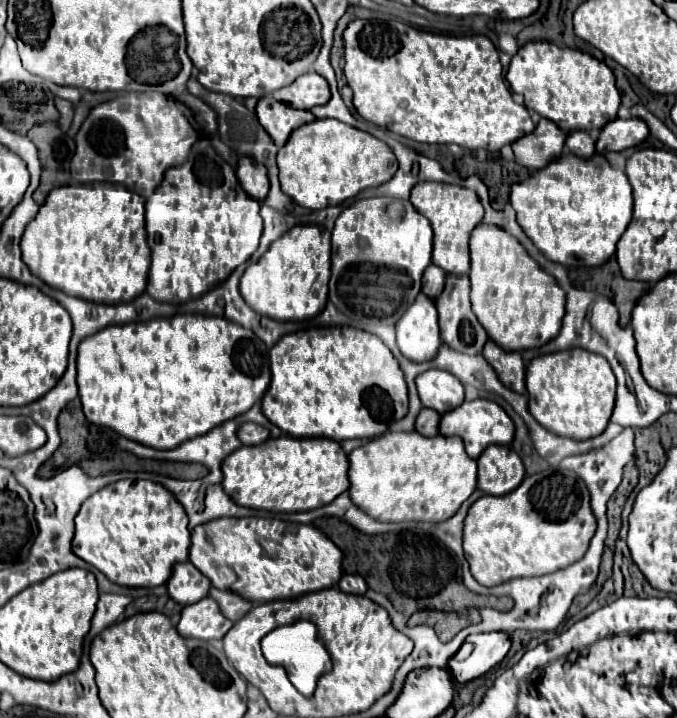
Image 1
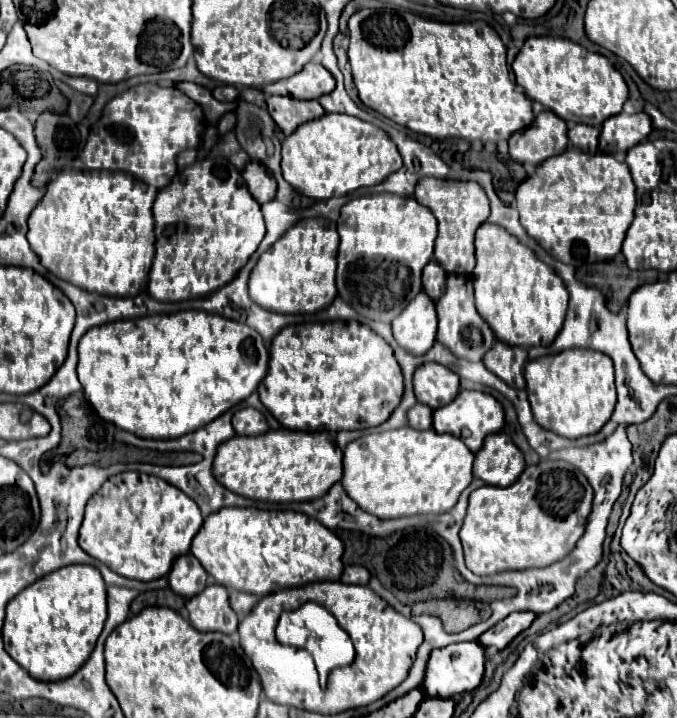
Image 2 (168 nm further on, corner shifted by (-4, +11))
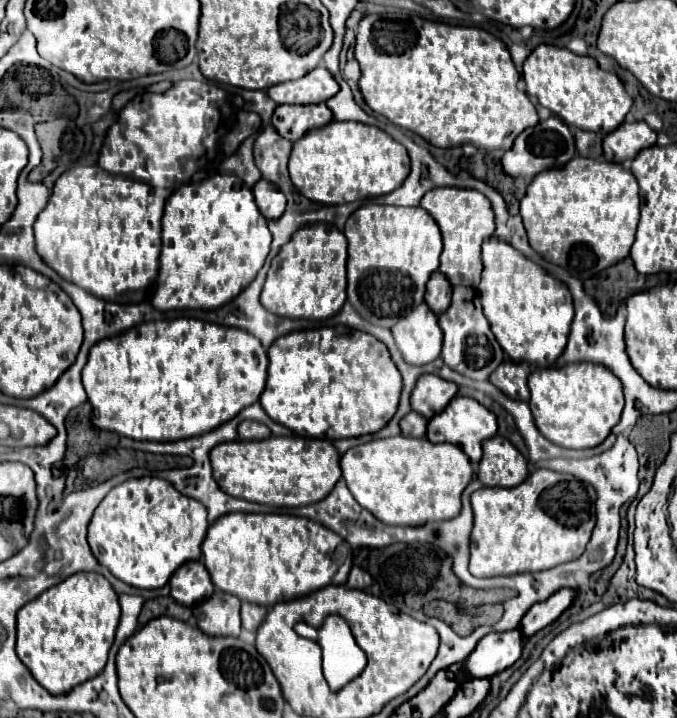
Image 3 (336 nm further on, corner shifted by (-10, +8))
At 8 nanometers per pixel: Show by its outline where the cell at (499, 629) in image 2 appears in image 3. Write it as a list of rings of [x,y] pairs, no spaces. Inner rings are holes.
[[[556,591],[554,595],[550,595],[550,599],[530,607],[530,611],[522,617],[522,623],[518,625],[522,635],[530,637],[542,627],[546,627],[548,623],[552,623],[566,607],[570,607],[570,603],[574,601],[574,595],[576,591]]]

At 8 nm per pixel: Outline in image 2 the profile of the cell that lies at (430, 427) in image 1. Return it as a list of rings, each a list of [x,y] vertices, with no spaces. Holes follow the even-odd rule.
[[[416,404],[414,408],[408,410],[408,424],[412,428],[430,430],[432,428],[432,410],[424,404]]]

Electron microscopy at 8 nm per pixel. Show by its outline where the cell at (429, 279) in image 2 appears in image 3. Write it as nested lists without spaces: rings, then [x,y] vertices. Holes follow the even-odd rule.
[[[434,271],[430,275],[428,285],[426,285],[426,297],[424,297],[424,301],[430,305],[430,309],[436,315],[440,315],[450,305],[450,295],[452,295],[450,281],[440,271]]]

